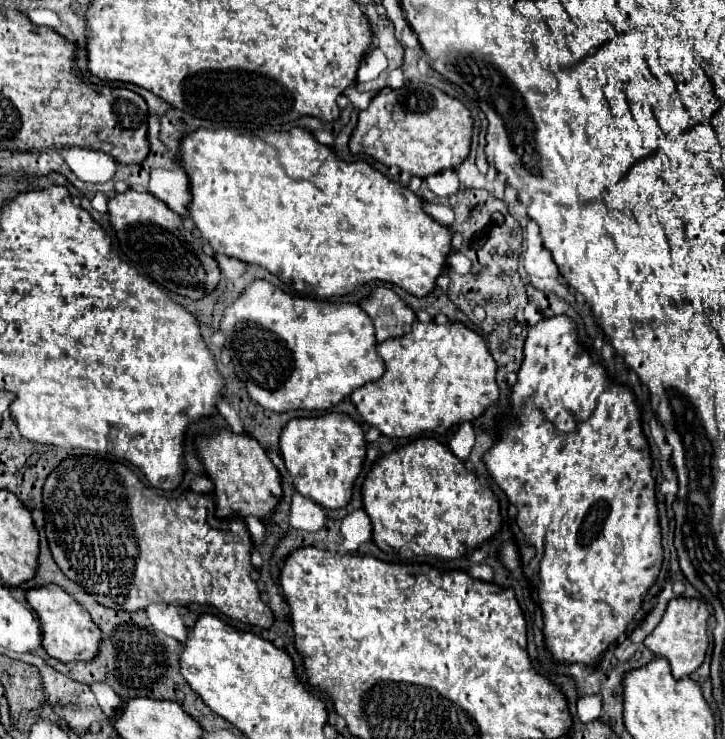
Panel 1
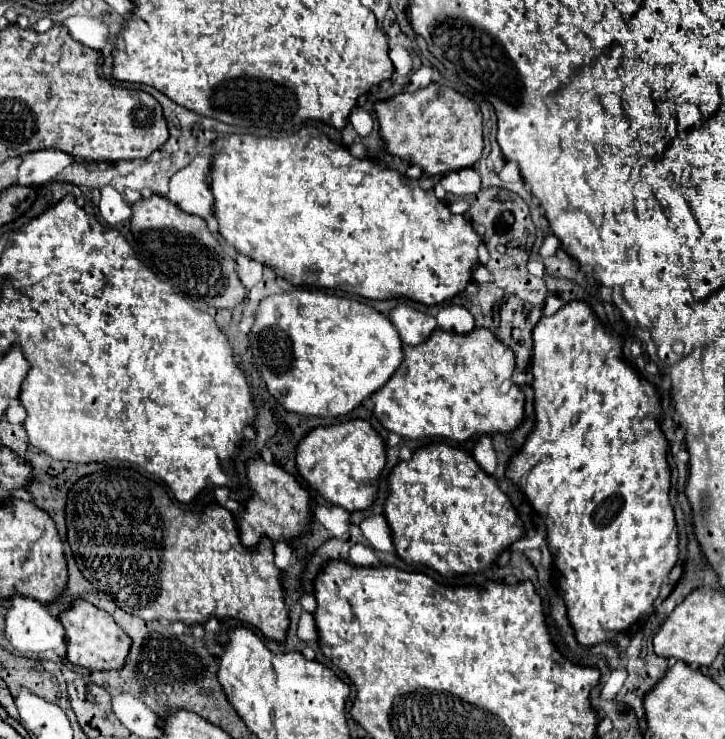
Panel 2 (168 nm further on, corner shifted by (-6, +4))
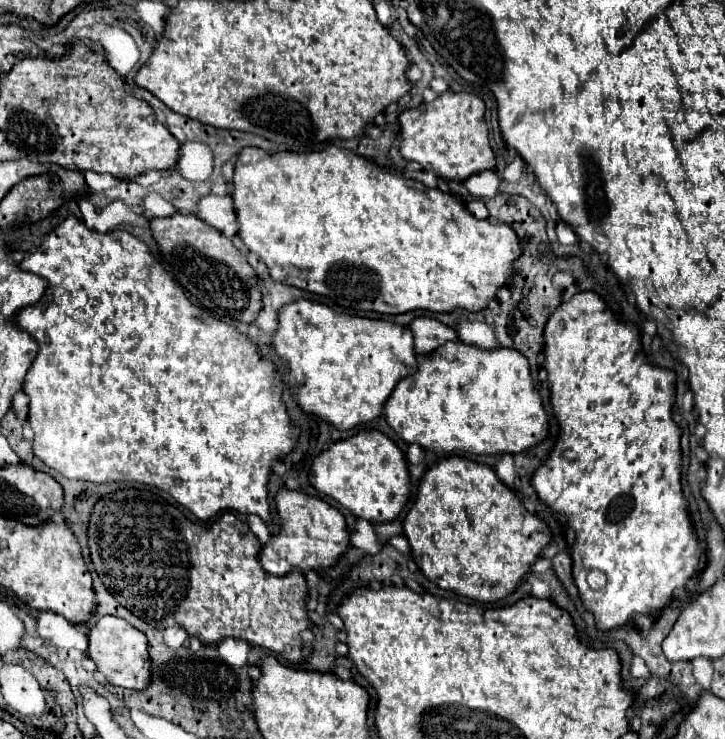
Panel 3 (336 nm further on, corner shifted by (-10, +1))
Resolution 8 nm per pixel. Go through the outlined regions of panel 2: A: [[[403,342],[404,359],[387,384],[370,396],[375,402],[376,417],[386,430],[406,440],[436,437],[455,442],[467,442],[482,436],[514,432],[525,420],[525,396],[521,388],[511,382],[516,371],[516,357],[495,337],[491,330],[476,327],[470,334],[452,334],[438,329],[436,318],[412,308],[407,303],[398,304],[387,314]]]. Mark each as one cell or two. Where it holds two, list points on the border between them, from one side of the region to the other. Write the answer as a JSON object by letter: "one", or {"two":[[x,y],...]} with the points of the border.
{"A":{"two":[[437,329],[421,343],[404,345]]}}

